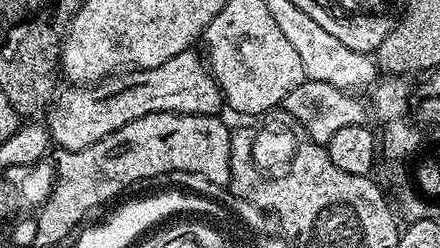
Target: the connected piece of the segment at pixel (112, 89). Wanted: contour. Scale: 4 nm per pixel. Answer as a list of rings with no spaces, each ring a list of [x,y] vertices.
[[[189,49],[157,68],[132,69],[127,73],[116,73],[95,85],[72,85],[68,87],[69,91],[61,90],[46,111],[46,130],[51,142],[61,151],[77,151],[86,149],[86,145],[94,145],[94,141],[102,141],[102,137],[122,129],[122,125],[150,113],[217,114],[221,110],[219,107],[225,106],[224,97],[205,60],[195,53]]]

